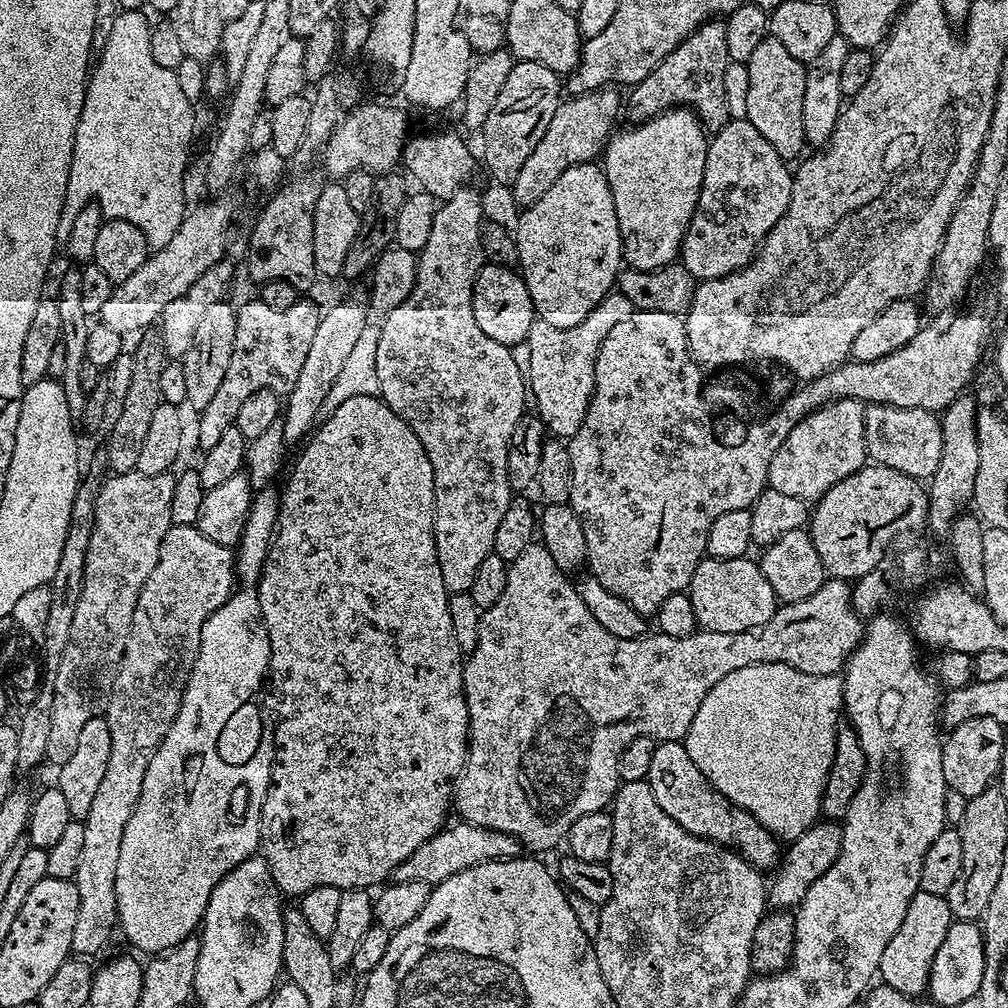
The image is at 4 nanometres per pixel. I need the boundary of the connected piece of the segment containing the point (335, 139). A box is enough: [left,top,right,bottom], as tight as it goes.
[322,102,409,178]

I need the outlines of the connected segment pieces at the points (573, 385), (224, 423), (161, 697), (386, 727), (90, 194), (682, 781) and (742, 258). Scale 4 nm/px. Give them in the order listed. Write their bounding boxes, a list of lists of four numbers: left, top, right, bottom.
[[526,290,632,438],[196,298,321,450],[72,524,237,958],[258,396,468,898],[57,10,196,249],[647,740,777,870],[679,119,793,282]]

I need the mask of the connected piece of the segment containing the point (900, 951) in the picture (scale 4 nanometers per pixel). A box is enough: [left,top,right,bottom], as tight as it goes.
[879,892,953,997]

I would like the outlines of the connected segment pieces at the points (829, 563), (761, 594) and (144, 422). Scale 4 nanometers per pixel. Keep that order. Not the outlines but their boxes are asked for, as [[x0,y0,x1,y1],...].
[[810,462,928,582],[686,556,778,634],[108,330,170,473]]

